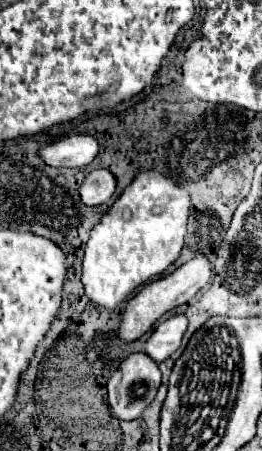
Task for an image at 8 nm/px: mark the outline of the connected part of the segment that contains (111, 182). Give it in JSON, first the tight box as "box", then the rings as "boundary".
{"box":[80,169,116,205],"boundary":[[[96,169],[82,183],[80,197],[82,197],[82,203],[102,205],[110,201],[114,191],[116,191],[116,177],[106,169]]]}

